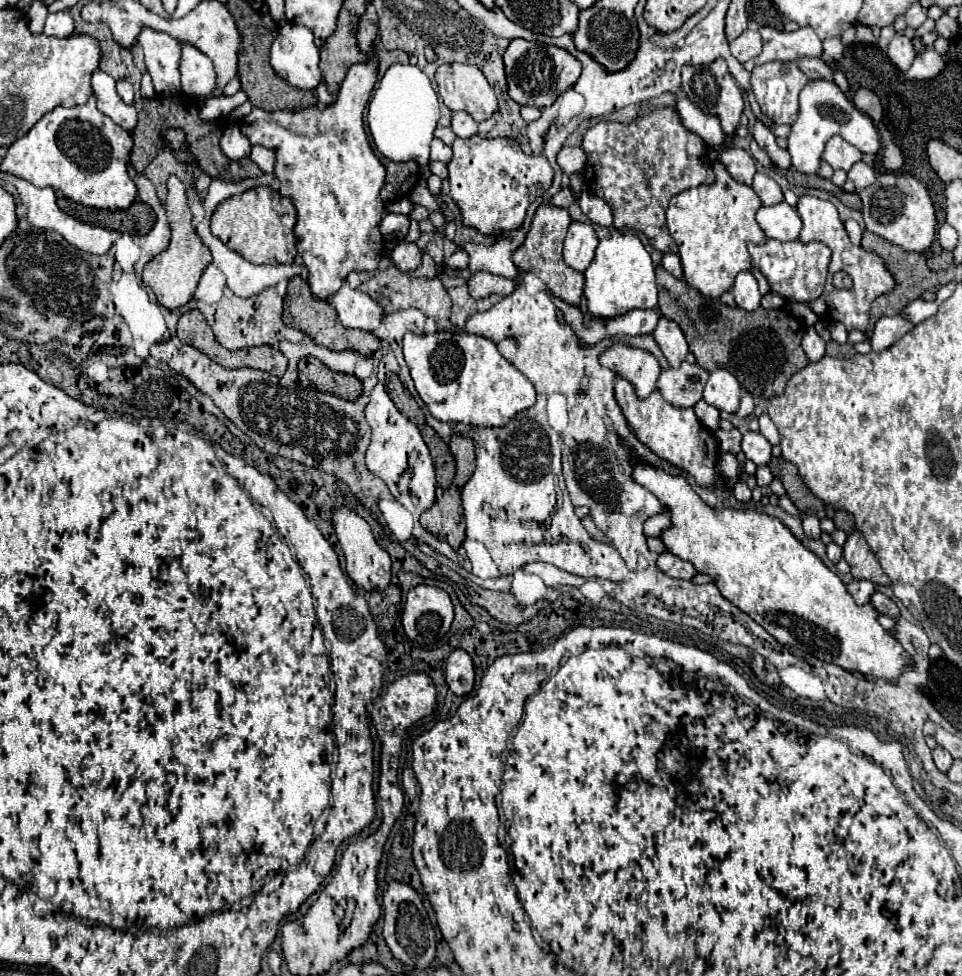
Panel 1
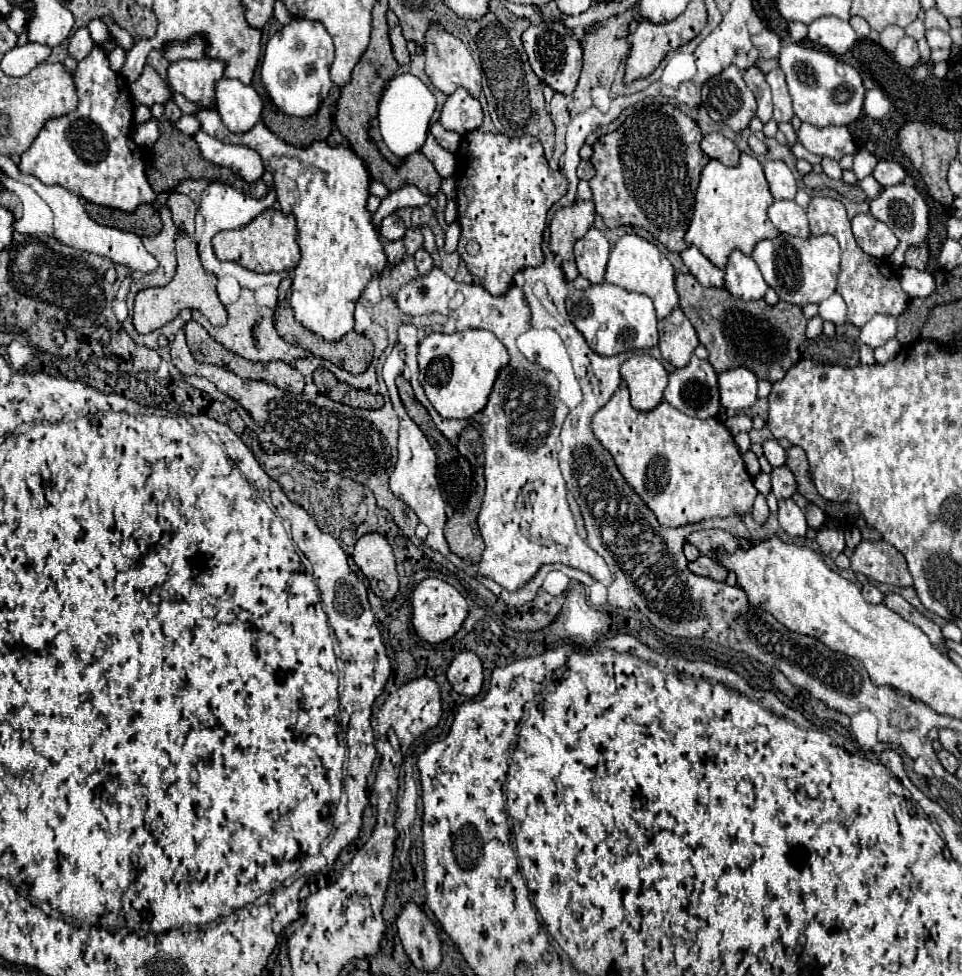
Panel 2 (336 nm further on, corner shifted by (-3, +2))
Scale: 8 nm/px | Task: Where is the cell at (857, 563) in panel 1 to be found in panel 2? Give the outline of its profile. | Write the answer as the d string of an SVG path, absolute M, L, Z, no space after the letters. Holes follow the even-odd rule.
M863 540L853 556L851 556L851 570L865 574L869 580L891 584L891 586L911 586L911 574L907 570L905 558L887 542L869 542Z

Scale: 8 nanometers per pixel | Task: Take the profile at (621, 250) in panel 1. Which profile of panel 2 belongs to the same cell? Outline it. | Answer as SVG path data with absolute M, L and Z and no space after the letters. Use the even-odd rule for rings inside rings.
M625 234L617 240L617 244L611 248L611 256L607 262L607 272L605 272L605 282L615 284L627 292L637 292L645 294L653 300L657 318L665 318L673 308L679 306L679 298L675 292L675 272L671 262L665 258L665 254L645 238L637 234Z

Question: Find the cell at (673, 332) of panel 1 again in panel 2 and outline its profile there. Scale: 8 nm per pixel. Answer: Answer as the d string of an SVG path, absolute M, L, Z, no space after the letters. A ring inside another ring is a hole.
M681 308L659 320L659 350L675 368L687 366L697 344L697 332Z

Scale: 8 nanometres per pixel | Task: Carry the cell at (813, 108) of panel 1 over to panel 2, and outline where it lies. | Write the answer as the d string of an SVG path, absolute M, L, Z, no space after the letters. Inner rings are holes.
M801 44L783 46L779 64L787 76L793 112L795 116L799 116L801 122L807 122L815 128L827 128L827 126L849 126L859 118L865 88L859 72L851 64L845 64L823 50L805 48Z

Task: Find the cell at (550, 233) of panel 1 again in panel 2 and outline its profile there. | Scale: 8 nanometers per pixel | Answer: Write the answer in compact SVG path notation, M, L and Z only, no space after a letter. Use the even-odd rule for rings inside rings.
M579 200L573 206L561 208L551 218L549 250L555 256L559 256L563 278L569 282L579 276L575 258L573 258L573 244L585 236L585 232L593 224L593 218L595 218L595 206L591 200L587 200L587 202Z

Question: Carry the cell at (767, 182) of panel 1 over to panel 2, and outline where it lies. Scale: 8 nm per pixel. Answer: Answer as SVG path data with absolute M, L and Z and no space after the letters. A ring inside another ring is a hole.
M779 160L777 162L765 162L763 170L765 170L765 178L769 182L771 196L775 200L793 200L795 198L797 184L795 184L791 170L783 162L779 162Z

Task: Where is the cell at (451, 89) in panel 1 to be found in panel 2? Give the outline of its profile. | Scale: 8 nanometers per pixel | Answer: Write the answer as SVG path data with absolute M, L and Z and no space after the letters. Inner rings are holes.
M431 26L425 38L425 72L431 84L439 88L443 94L453 94L457 88L465 88L473 98L479 98L481 94L481 68L473 62L469 50L461 40L451 38L437 26Z

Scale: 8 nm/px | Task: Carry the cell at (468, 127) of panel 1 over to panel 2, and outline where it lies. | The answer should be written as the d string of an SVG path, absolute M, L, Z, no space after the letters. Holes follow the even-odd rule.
M463 88L455 90L443 104L441 124L443 128L451 132L457 132L463 136L467 132L477 130L481 122L483 122L483 110L481 110L479 100L469 96Z

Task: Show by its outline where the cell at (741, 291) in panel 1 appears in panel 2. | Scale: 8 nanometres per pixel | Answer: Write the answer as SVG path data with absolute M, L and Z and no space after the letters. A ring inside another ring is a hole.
M733 252L725 266L725 288L737 298L761 300L767 290L767 282L751 256Z

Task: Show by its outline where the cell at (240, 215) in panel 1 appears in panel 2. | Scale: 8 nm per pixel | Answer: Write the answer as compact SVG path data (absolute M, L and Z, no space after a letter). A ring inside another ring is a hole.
M267 208L255 220L243 228L219 232L213 236L213 252L219 260L233 260L253 272L283 272L299 262L299 246L295 242L297 228L295 216L283 214L281 210Z

